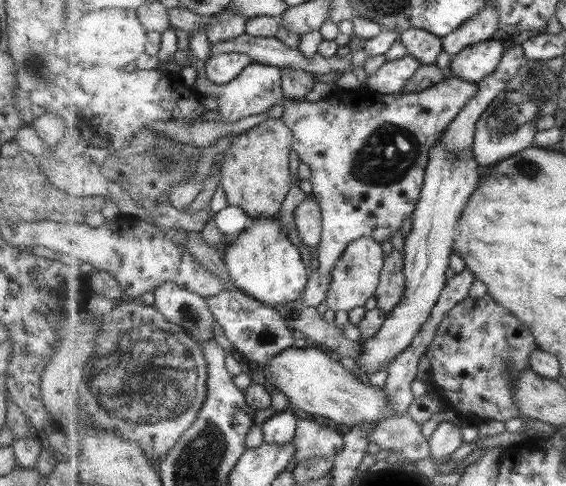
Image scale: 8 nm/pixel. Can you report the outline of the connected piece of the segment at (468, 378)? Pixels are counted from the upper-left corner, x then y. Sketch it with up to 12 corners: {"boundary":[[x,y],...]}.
{"boundary":[[493,296],[448,311],[426,358],[453,410],[519,417],[533,332]]}

